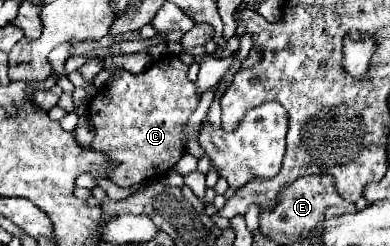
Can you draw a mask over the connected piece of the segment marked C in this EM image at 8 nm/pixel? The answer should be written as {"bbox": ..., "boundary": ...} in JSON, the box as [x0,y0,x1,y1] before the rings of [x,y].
{"bbox":[89,56,199,188],"boundary":[[[163,56],[141,74],[131,74],[131,72],[117,74],[111,80],[111,84],[101,88],[89,102],[89,118],[95,128],[95,140],[91,148],[95,152],[103,152],[109,160],[113,160],[111,182],[115,182],[117,186],[129,188],[133,184],[145,182],[155,176],[160,179],[163,172],[171,170],[183,156],[185,146],[181,140],[181,130],[183,130],[181,126],[187,122],[189,114],[199,104],[197,86],[187,78],[187,68],[189,66],[183,64],[177,56]]]}

